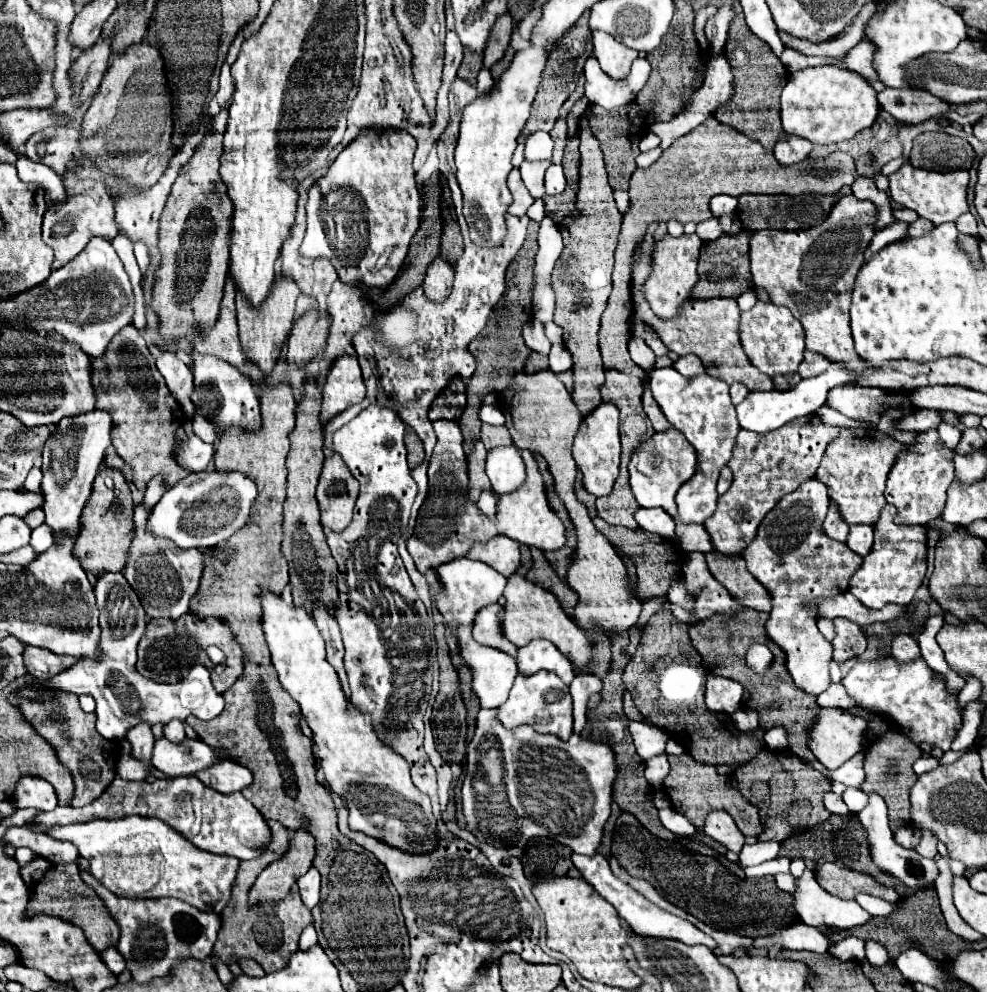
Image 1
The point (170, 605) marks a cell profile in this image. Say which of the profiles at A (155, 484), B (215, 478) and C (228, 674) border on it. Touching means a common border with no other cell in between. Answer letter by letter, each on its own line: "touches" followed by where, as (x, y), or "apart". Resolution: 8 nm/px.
A: touches (146, 506)
B: touches (167, 538)
C: touches (178, 617)

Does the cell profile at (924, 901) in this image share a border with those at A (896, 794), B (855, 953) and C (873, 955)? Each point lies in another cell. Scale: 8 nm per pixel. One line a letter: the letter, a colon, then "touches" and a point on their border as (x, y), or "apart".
A: apart
B: touches (848, 936)
C: touches (882, 946)

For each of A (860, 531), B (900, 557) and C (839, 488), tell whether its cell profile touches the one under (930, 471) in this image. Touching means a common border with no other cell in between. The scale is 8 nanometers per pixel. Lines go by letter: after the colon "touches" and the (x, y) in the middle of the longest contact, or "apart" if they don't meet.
A: apart
B: touches (900, 524)
C: touches (889, 472)

